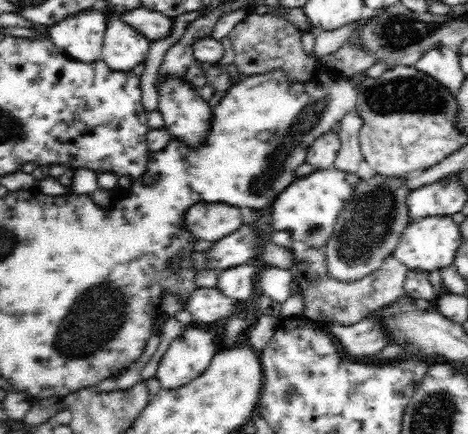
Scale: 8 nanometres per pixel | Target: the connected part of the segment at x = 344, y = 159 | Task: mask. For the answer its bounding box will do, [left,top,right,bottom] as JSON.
[334,109,364,173]

